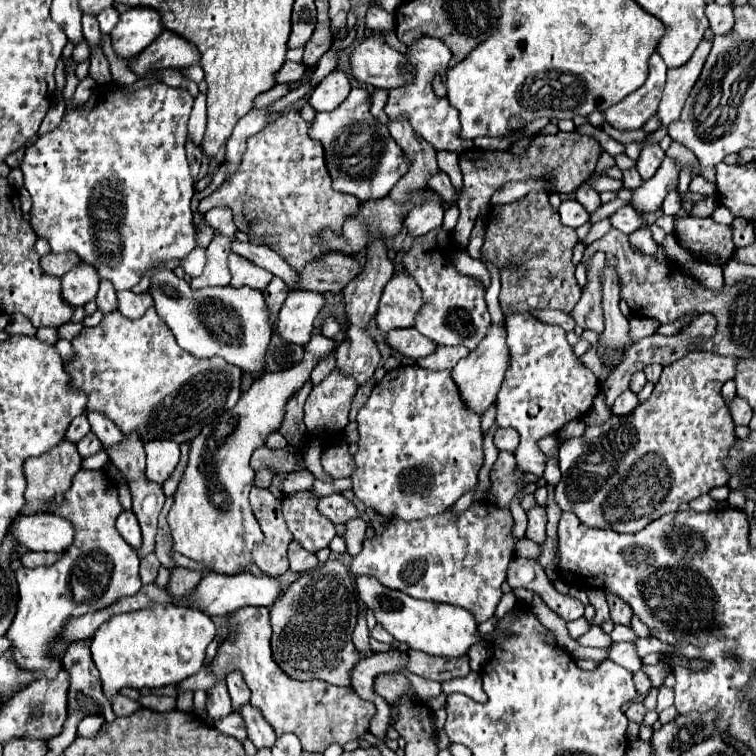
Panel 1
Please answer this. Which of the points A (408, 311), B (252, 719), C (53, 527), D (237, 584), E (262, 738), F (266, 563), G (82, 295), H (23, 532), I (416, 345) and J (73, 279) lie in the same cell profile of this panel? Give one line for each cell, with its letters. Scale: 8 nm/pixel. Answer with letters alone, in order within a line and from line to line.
A
B E
C H
D
F
G J
I

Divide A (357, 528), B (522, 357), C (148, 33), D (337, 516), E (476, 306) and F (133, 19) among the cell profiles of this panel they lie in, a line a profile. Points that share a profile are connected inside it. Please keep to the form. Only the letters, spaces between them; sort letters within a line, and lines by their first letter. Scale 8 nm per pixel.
A
B
C F
D
E

